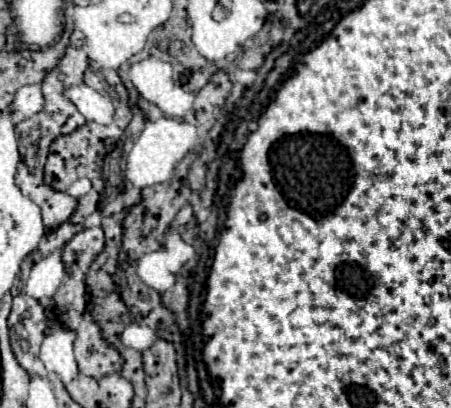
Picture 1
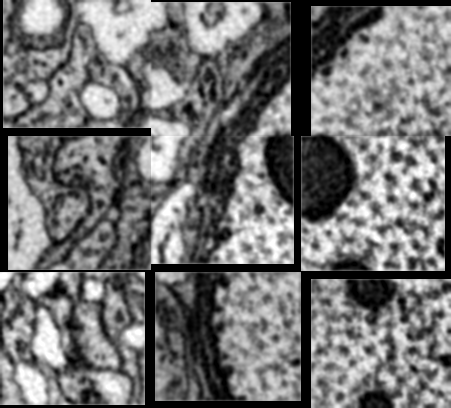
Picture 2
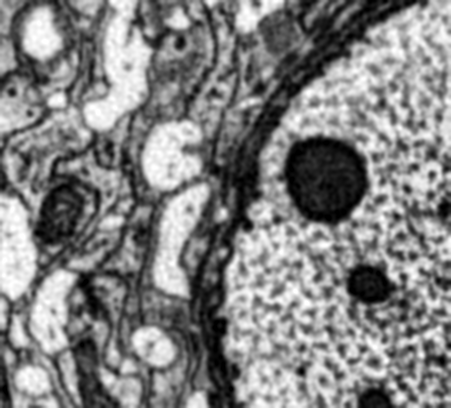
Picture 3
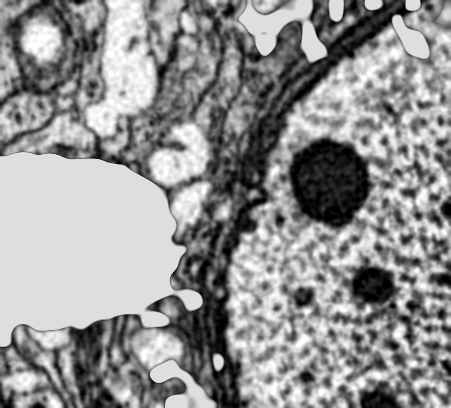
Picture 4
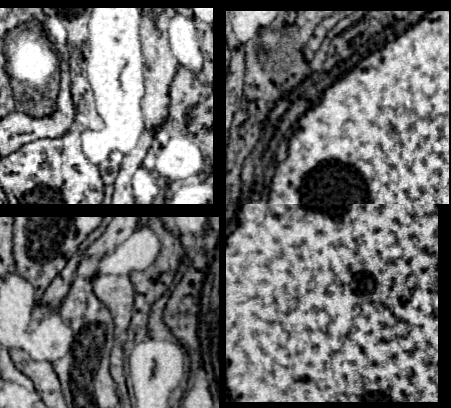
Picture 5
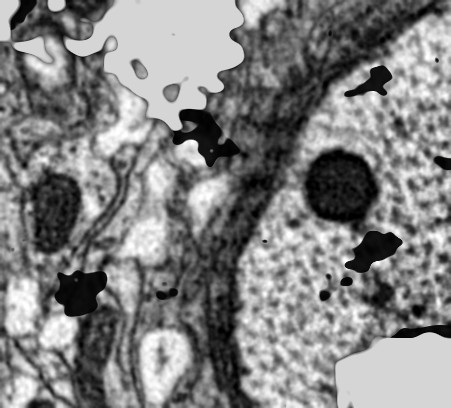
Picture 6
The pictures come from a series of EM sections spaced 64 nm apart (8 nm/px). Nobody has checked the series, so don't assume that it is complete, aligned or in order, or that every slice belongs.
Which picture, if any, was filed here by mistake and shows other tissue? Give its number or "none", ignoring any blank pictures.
none

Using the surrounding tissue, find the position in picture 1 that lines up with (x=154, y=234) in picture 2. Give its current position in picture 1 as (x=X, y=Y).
(x=162, y=242)

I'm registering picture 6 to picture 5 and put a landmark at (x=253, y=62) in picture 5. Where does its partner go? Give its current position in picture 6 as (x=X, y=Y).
(x=256, y=52)

